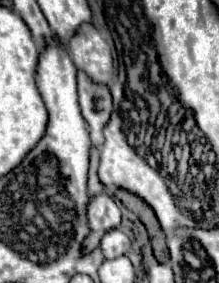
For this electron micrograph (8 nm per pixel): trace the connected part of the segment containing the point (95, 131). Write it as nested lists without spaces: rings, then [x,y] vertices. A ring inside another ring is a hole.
[[[78,71],[78,95],[82,115],[88,123],[90,139],[98,147],[104,141],[102,129],[110,119],[112,113],[112,97],[106,85],[96,85],[84,71]]]

